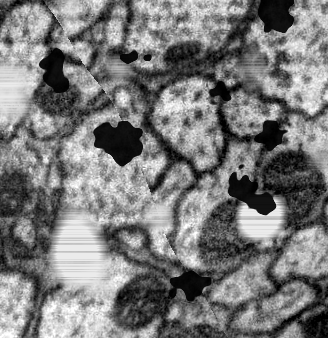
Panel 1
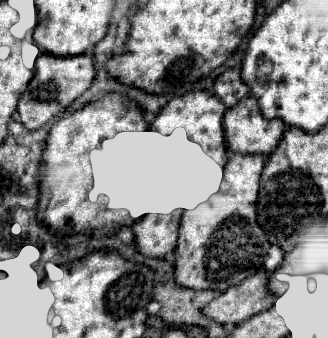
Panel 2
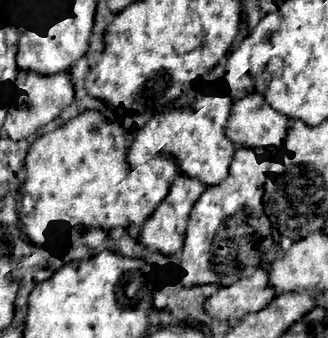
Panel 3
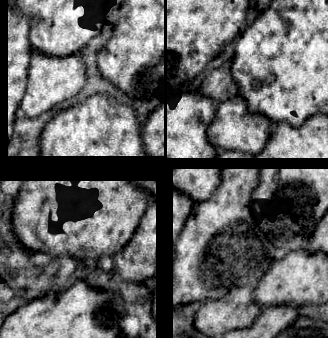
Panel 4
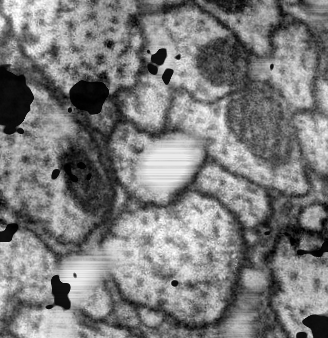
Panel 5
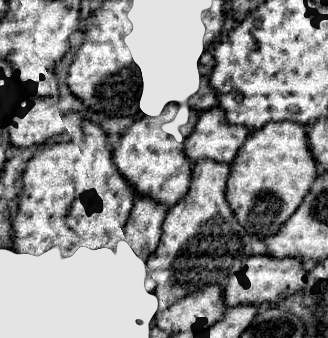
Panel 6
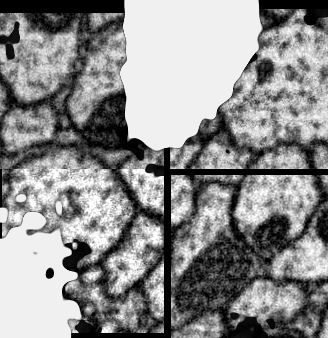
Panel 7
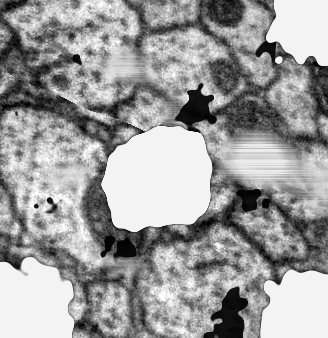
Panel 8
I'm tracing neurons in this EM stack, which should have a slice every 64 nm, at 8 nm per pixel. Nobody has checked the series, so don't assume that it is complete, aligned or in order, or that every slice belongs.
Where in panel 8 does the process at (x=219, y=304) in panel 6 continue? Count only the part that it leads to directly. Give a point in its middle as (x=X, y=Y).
(x=317, y=158)

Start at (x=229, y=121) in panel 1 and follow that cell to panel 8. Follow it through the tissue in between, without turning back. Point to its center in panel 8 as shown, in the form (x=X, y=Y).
(x=147, y=114)

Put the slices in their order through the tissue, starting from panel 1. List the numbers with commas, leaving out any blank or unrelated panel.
1, 2, 3, 4, 5, 6, 7, 8

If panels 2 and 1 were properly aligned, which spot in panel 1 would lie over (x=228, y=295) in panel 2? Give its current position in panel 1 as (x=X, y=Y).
(x=220, y=284)

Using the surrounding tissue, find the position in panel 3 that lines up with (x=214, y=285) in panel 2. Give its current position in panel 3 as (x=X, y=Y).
(x=226, y=274)

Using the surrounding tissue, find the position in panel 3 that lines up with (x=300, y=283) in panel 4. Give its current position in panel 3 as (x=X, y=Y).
(x=304, y=273)

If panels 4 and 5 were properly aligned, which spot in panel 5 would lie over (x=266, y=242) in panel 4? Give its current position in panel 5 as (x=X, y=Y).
(x=248, y=84)

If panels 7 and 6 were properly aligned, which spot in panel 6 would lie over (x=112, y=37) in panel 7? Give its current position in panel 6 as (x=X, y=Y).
(x=106, y=14)

